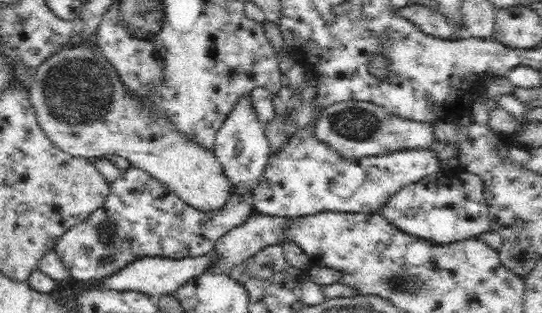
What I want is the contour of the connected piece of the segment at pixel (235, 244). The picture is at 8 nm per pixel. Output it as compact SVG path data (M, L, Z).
M254 212L241 226L233 228L215 243L215 262L209 270L229 272L266 246L283 243L289 217Z

